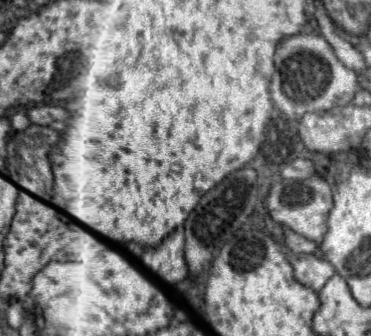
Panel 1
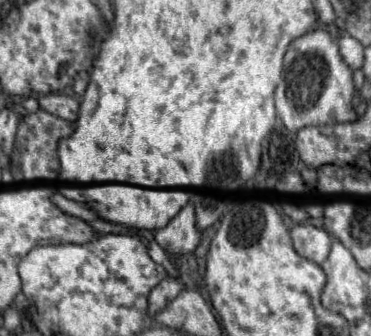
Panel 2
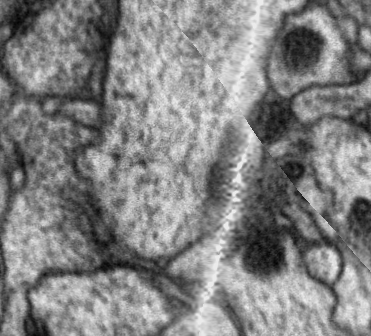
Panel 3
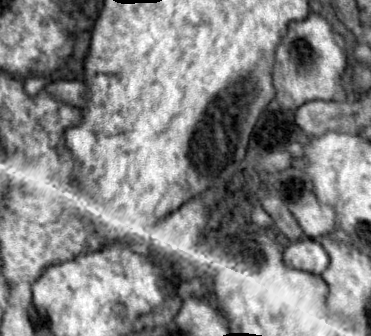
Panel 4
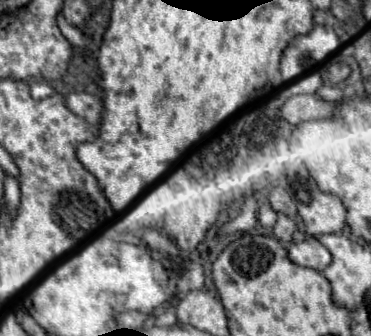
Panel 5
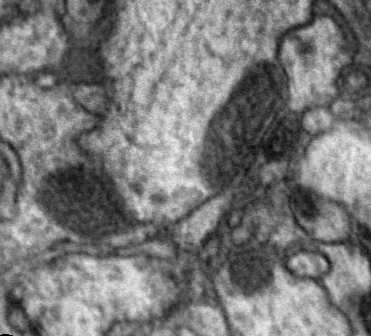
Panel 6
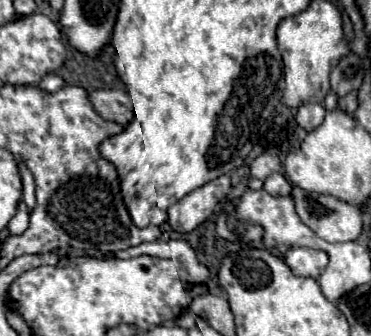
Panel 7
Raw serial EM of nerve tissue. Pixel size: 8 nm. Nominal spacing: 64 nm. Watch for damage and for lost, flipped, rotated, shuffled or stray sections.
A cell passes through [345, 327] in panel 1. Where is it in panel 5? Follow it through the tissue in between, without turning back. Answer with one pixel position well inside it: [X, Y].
[353, 271]

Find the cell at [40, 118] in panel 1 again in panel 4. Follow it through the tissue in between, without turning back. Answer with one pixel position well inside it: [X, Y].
[73, 93]

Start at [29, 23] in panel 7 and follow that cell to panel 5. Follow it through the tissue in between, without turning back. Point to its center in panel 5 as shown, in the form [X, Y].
[26, 43]

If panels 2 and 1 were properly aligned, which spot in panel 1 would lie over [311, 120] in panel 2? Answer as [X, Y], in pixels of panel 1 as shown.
[315, 105]

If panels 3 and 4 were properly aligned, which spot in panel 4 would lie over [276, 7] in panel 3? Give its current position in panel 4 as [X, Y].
[282, 13]

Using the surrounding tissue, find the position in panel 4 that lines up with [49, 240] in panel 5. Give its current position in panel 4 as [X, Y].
[48, 229]

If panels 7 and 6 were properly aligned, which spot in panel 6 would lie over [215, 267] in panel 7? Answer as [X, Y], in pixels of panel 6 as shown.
[216, 278]

